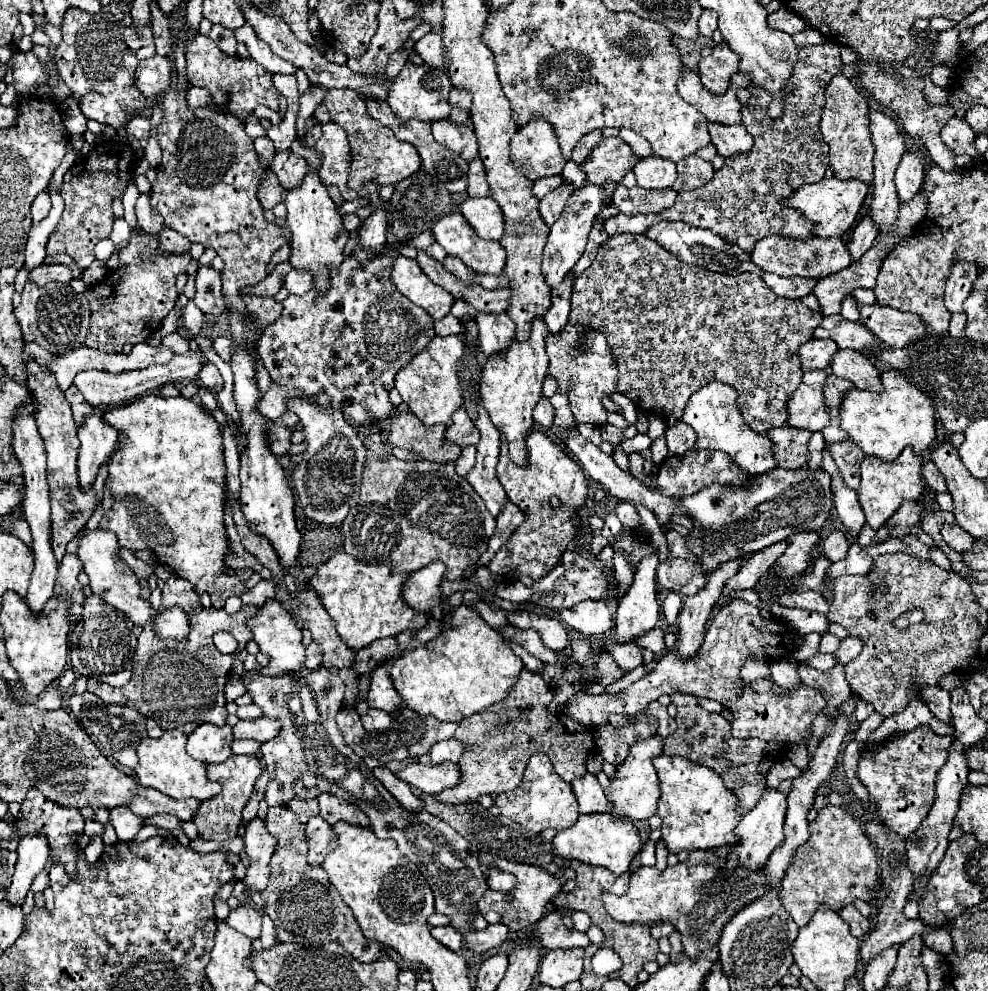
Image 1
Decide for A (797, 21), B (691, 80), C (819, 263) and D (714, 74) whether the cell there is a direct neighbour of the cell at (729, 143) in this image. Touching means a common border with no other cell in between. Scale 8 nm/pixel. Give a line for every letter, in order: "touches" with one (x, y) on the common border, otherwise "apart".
A: apart
B: touches (725, 123)
C: apart
D: apart

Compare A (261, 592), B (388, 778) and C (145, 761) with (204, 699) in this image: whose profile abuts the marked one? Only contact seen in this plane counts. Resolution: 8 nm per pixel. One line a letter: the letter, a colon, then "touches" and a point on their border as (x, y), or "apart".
A: touches (252, 605)
B: apart
C: touches (177, 729)

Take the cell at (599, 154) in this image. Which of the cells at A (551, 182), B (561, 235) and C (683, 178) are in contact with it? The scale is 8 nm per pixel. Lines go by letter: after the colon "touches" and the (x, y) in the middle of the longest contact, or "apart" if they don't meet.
A: apart
B: touches (603, 183)
C: apart

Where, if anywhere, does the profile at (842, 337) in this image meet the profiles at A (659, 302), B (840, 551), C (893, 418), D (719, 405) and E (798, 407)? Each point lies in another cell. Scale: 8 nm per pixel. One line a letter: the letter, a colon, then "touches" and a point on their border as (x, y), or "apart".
A: touches (817, 327)
B: apart
C: apart
D: apart
E: apart

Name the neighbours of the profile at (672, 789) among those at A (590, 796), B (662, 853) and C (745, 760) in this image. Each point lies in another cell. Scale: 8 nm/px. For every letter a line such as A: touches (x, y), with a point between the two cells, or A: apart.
A: apart
B: touches (665, 845)
C: touches (715, 771)

